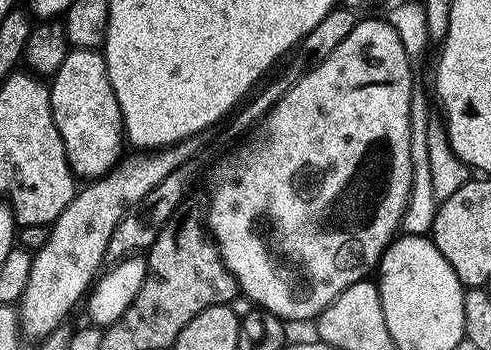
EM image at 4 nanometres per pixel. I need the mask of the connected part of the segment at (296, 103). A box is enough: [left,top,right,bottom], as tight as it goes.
[205,18,413,321]

